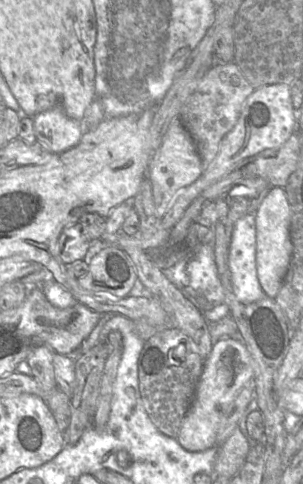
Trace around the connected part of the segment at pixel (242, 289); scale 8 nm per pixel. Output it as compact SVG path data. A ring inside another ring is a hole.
M255 212L242 216L234 225L228 249L228 268L238 301L251 303L266 296L257 276Z

